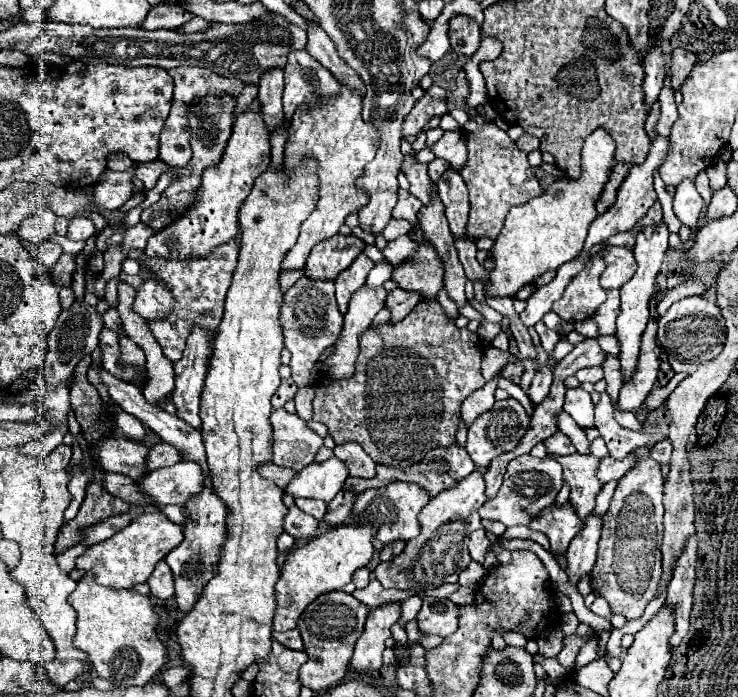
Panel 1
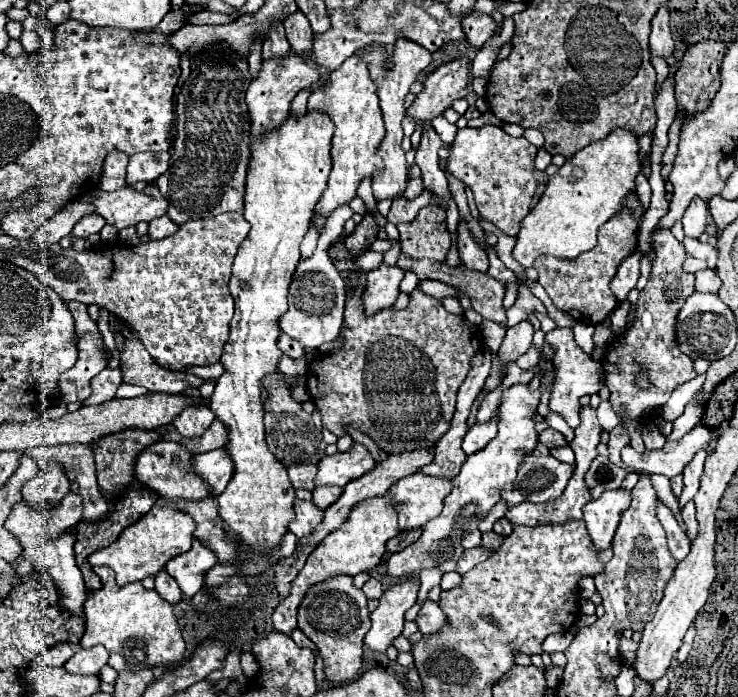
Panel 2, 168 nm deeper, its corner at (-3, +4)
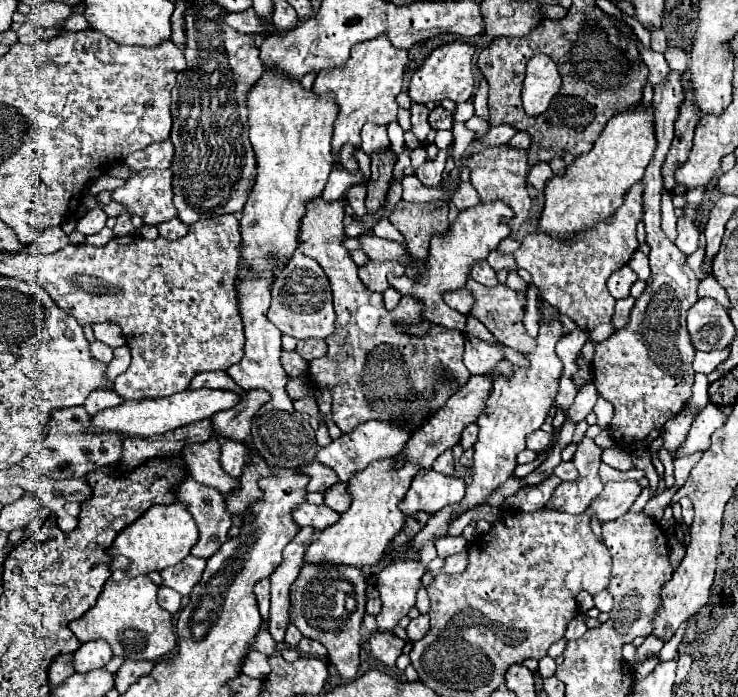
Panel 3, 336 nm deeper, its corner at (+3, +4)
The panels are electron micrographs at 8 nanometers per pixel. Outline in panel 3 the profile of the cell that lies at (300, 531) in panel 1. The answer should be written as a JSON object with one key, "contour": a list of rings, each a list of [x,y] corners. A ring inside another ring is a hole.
{"contour":[[[302,504],[294,510],[294,520],[298,526],[312,526],[316,530],[324,530],[340,520],[340,512],[328,508],[328,506],[314,506],[314,504]]]}

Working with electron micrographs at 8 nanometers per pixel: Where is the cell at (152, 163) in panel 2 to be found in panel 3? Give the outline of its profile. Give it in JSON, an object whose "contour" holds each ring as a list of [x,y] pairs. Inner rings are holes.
{"contour":[[[170,140],[156,142],[146,146],[144,150],[138,150],[126,158],[126,164],[132,168],[132,172],[140,172],[146,168],[170,168],[174,158],[174,144]]]}

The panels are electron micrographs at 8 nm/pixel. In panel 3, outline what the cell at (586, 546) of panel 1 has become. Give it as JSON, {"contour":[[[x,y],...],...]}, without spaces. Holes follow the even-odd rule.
{"contour":[[[620,480],[620,482],[608,482],[602,490],[602,494],[590,504],[588,512],[598,516],[600,522],[616,520],[622,514],[630,510],[634,500],[642,494],[642,486],[634,480]]]}

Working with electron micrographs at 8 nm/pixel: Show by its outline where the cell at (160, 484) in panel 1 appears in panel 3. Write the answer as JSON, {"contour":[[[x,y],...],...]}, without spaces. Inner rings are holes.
{"contour":[[[224,440],[222,444],[222,456],[220,456],[220,464],[222,468],[232,476],[232,478],[240,478],[244,466],[250,460],[252,450],[242,444],[242,442],[234,442],[234,440]]]}

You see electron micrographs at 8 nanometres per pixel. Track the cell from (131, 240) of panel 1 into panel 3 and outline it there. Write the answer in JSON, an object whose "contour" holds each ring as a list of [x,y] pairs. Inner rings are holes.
{"contour":[[[174,218],[174,220],[166,222],[166,224],[160,224],[160,226],[158,226],[158,230],[160,230],[160,236],[162,236],[162,238],[178,240],[178,238],[182,238],[182,236],[186,236],[186,234],[188,234],[188,224],[184,224],[182,220]]]}

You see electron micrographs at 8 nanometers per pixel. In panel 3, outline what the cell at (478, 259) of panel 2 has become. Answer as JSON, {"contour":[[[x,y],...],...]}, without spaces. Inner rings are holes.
{"contour":[[[482,262],[482,264],[476,264],[472,268],[472,278],[484,286],[496,286],[498,280],[496,280],[496,272],[494,268],[488,264],[488,262]]]}

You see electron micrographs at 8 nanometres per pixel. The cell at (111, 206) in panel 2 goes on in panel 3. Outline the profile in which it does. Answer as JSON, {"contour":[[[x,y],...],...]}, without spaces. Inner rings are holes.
{"contour":[[[142,170],[112,192],[112,200],[124,204],[132,216],[138,214],[152,226],[178,216],[172,198],[172,170]]]}

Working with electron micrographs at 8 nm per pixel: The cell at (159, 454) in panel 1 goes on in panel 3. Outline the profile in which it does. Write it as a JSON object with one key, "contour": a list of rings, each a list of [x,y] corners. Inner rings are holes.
{"contour":[[[250,390],[238,406],[218,412],[218,416],[212,418],[214,428],[218,428],[218,434],[222,438],[232,438],[238,442],[244,442],[250,436],[252,418],[270,400],[270,394],[266,390]]]}

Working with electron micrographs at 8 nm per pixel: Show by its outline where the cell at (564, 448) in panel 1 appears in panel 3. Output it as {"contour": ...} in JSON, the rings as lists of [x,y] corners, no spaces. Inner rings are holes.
{"contour":[[[544,430],[532,432],[532,434],[526,438],[526,448],[538,454],[538,452],[542,452],[542,450],[546,450],[546,448],[548,448],[550,438],[552,438],[552,436],[550,436],[548,432],[544,432]]]}

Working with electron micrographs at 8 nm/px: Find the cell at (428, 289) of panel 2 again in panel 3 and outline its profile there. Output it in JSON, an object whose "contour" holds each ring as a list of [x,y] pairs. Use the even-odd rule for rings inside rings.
{"contour":[[[462,290],[462,292],[450,292],[450,296],[446,296],[446,304],[450,304],[450,308],[462,312],[462,314],[470,314],[472,304],[474,304],[474,296],[470,290]]]}

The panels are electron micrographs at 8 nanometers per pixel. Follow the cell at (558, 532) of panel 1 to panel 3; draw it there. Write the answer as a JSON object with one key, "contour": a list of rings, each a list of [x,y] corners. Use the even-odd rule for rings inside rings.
{"contour":[[[594,444],[594,482],[592,480],[576,480],[576,482],[562,482],[550,502],[546,504],[552,510],[560,510],[560,512],[568,512],[568,514],[579,515],[588,510],[588,506],[592,504],[592,500],[602,492],[604,484],[598,476],[598,468],[600,468],[600,448]]]}

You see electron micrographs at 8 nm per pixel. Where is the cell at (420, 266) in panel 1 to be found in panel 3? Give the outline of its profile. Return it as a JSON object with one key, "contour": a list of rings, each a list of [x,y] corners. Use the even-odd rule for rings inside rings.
{"contour":[[[400,200],[394,212],[388,216],[392,226],[406,238],[410,254],[416,260],[428,258],[430,238],[448,230],[448,204],[412,204]]]}

